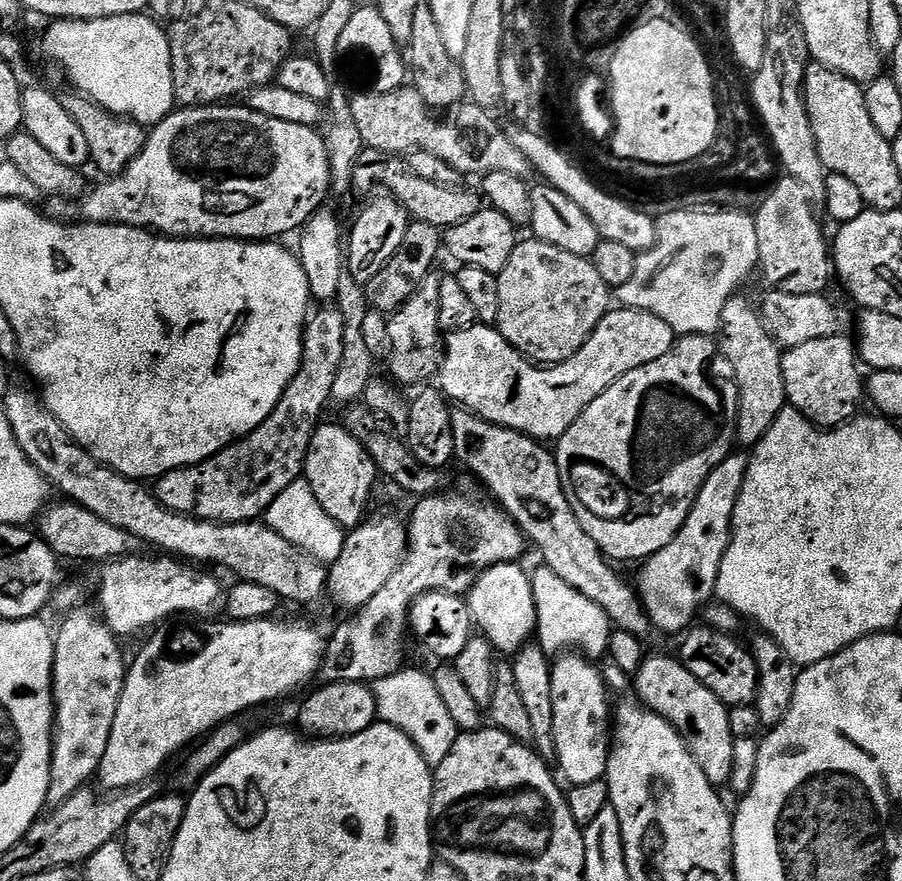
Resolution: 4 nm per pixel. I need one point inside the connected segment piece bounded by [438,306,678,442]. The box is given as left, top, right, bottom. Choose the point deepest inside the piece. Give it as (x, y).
(480, 371)

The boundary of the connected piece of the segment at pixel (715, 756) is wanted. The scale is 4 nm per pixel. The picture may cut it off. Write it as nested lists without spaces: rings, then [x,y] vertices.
[[[645,655],[640,668],[634,673],[634,696],[643,707],[674,725],[694,762],[702,766],[702,774],[706,774],[711,784],[724,786],[729,783],[736,741],[730,730],[729,705],[710,694],[710,690],[706,690],[706,686],[702,686],[702,682],[698,682],[698,678],[694,678],[694,674],[690,674],[675,655]]]

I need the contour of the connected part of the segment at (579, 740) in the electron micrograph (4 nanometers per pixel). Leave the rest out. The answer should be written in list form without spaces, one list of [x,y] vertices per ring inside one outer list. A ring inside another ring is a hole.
[[[581,654],[557,655],[552,664],[555,763],[560,764],[559,775],[564,775],[569,785],[598,782],[608,774],[610,689],[604,682],[603,671],[595,666]]]

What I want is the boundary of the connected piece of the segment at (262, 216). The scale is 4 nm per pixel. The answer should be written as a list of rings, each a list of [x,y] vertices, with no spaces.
[[[205,106],[203,108],[185,108],[173,110],[162,122],[158,122],[147,133],[147,140],[141,152],[118,174],[105,179],[96,189],[85,191],[79,197],[81,221],[90,224],[121,224],[130,228],[151,230],[165,238],[223,238],[225,240],[250,240],[253,242],[272,242],[284,238],[287,232],[295,233],[319,210],[330,196],[331,172],[330,160],[324,145],[324,137],[316,128],[298,126],[294,122],[278,122],[278,118],[266,118],[253,112],[247,106]]]

